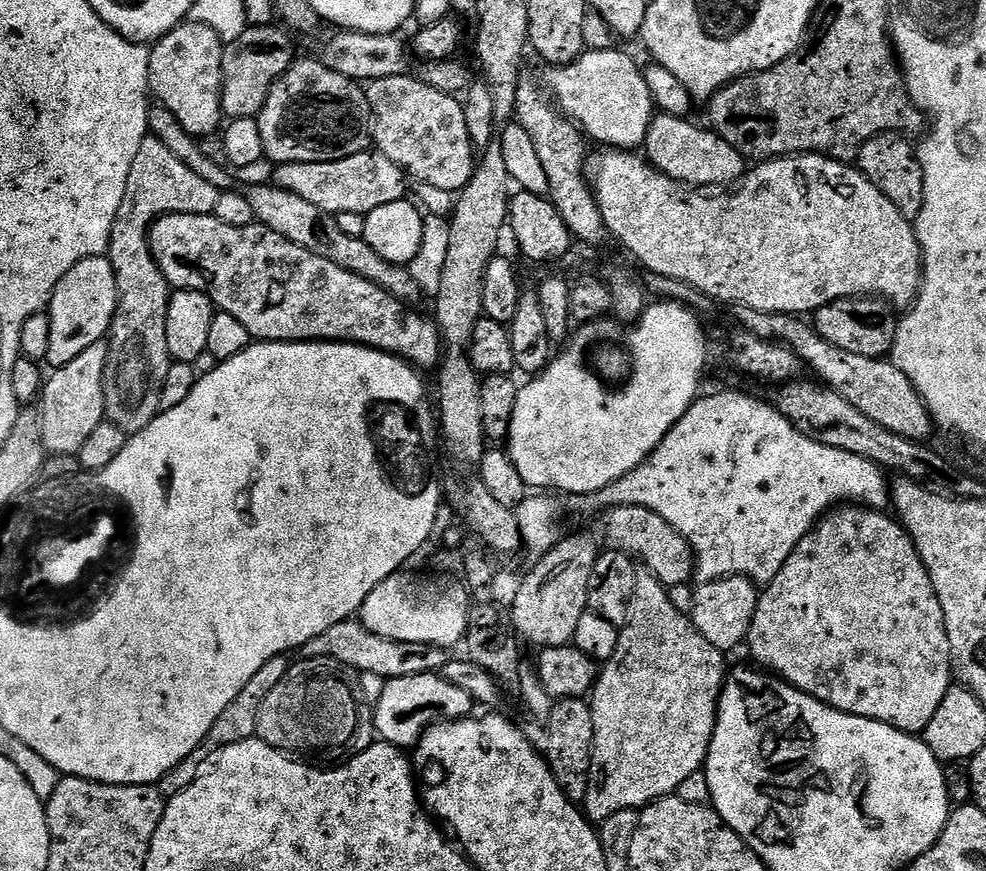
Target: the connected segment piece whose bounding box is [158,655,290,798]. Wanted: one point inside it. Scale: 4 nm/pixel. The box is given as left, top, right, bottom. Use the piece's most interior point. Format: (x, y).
(238, 722)

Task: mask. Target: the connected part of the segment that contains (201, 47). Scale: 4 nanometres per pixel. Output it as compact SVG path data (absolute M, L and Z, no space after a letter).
M183 22L173 32L155 41L149 58L149 86L163 107L178 113L180 123L190 135L197 138L212 136L221 131L222 109L220 93L224 82L222 58L225 45L211 26Z

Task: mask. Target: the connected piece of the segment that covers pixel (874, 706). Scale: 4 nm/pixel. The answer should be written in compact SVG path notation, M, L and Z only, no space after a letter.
M840 506L827 513L816 527L806 534L806 538L798 542L790 558L786 558L782 570L778 570L776 577L759 593L746 644L747 647L752 647L752 656L757 660L757 665L765 664L760 666L799 692L804 692L823 704L829 704L839 712L880 720L883 724L892 724L903 732L920 734L930 722L930 718L934 718L934 710L942 706L942 698L946 698L949 688L953 687L952 641L944 621L944 611L938 602L926 566L920 560L916 544L891 515L883 516L880 512L883 511L873 510L868 506Z

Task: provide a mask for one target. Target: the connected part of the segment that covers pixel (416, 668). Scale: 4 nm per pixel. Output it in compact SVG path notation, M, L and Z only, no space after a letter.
M356 618L338 622L338 626L330 626L330 630L318 634L318 638L304 645L302 652L303 655L308 655L305 657L309 661L316 662L321 658L325 661L337 660L338 663L345 664L346 667L353 668L356 672L365 672L368 676L381 676L381 681L384 682L427 672L436 674L450 660L449 653L434 644L411 644L410 642L387 640L384 636L374 634L370 629L364 627L363 623Z

